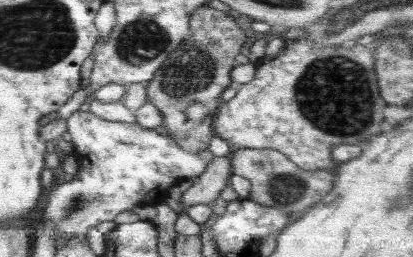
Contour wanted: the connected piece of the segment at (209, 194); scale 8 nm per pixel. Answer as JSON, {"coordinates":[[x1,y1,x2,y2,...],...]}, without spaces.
{"coordinates":[[230,155,214,156,207,165,207,169,199,177,196,177,194,184,183,193,181,197,183,212,186,212,189,206,214,202,213,212,218,216,223,215,227,209,227,201,219,194,229,184,228,180,232,174]]}

